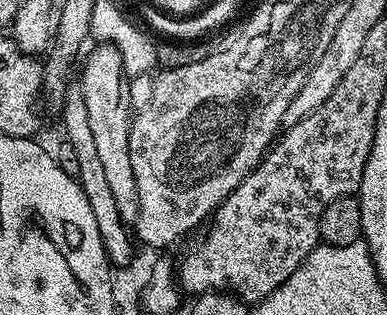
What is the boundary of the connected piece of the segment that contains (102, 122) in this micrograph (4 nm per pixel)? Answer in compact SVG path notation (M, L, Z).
M108 43L94 44L85 66L81 69L79 84L83 91L83 103L87 107L87 120L91 123L91 135L95 138L95 152L99 154L99 164L103 166L103 176L111 186L111 195L115 198L115 207L119 207L119 215L127 223L136 222L139 215L139 191L135 183L135 167L131 167L131 143L129 142L129 84L130 78L123 67L123 59L115 46Z

